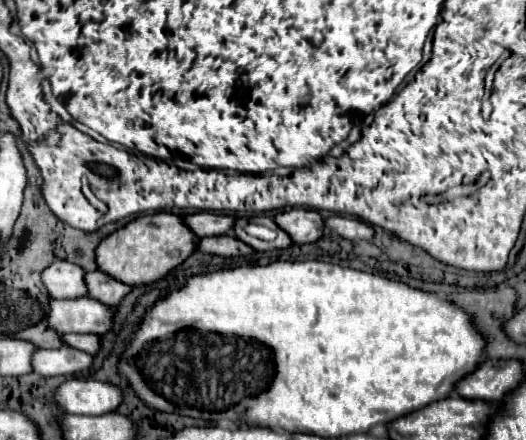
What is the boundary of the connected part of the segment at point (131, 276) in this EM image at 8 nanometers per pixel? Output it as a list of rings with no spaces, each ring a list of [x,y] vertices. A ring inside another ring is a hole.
[[[160,212],[152,216],[140,216],[104,238],[96,248],[96,262],[102,272],[112,274],[114,278],[124,280],[130,286],[152,284],[156,280],[162,280],[184,260],[188,260],[196,252],[196,248],[198,236],[194,236],[194,232],[186,226],[184,216]]]

